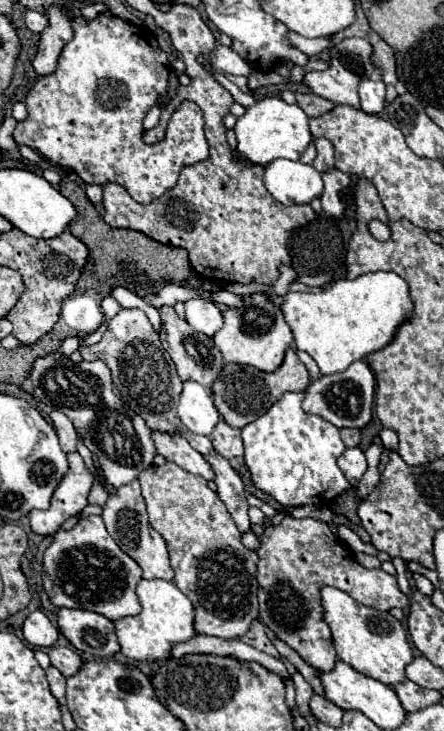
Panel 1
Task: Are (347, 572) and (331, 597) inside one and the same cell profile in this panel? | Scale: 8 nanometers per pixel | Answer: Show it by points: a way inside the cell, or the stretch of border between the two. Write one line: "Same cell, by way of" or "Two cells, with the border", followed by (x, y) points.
Two cells, with the border (323, 615), (321, 589), (324, 586), (339, 588), (354, 599)

